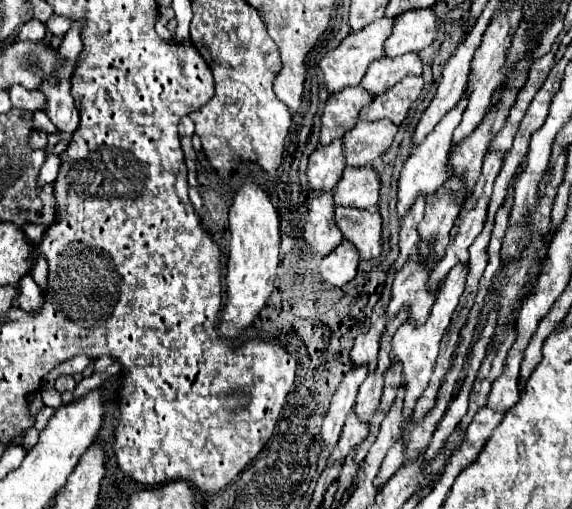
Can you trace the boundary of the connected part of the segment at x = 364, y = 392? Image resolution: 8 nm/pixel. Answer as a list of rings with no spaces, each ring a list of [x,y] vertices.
[[[402,308],[402,312],[398,312],[388,324],[386,324],[386,330],[380,338],[380,350],[378,350],[378,366],[374,372],[368,374],[368,378],[364,380],[364,384],[360,386],[358,390],[358,396],[356,396],[356,404],[354,404],[354,412],[356,412],[356,418],[360,422],[368,422],[370,416],[374,414],[374,410],[378,408],[378,402],[380,402],[380,396],[382,396],[382,386],[384,386],[384,374],[390,366],[390,358],[388,358],[388,352],[390,352],[390,340],[394,336],[394,332],[398,330],[400,324],[404,324],[408,320],[406,316],[406,308]]]

